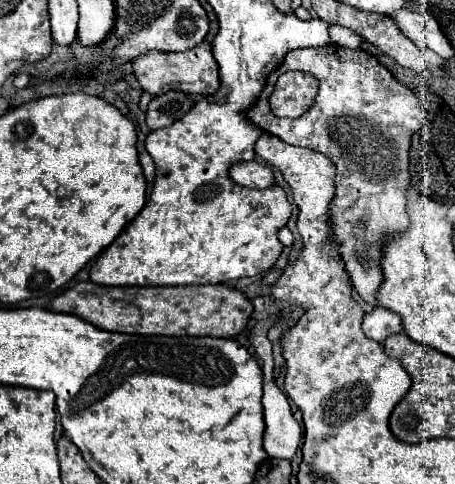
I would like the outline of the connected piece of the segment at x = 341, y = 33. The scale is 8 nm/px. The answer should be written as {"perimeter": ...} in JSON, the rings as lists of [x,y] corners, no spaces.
{"perimeter":[[[328,25],[330,41],[332,45],[350,47],[350,49],[362,49],[362,37],[356,35],[352,29],[346,29],[342,25]]]}

